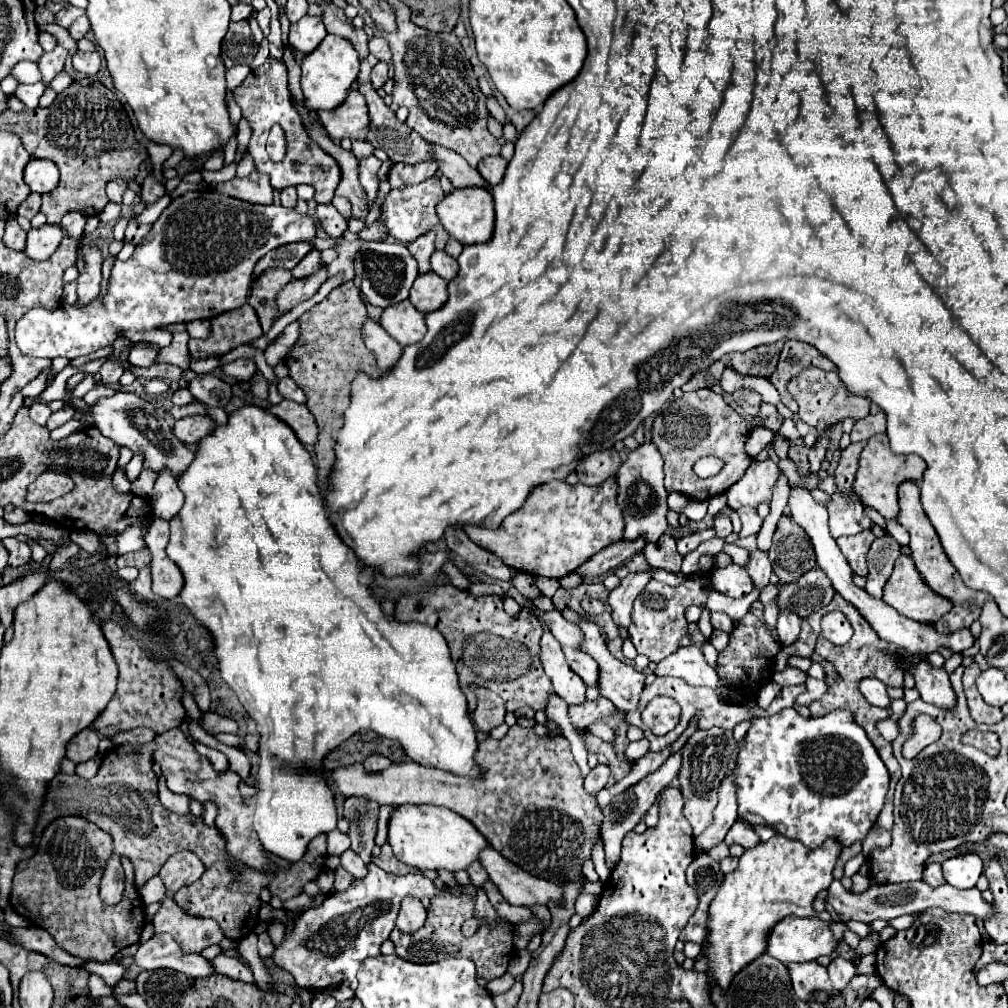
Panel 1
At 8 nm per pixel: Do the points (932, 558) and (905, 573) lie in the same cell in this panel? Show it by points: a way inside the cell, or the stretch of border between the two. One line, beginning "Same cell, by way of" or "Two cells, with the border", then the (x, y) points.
Two cells, with the border (910, 556), (925, 584), (937, 595), (941, 595), (941, 597), (953, 603), (953, 608), (933, 625)

